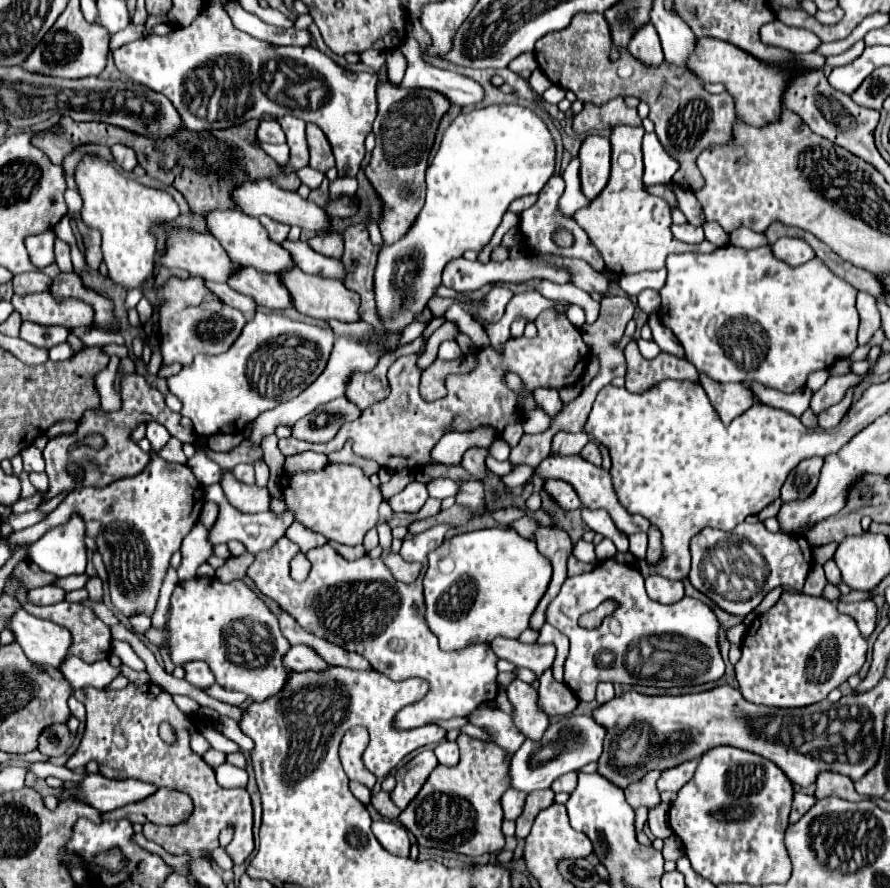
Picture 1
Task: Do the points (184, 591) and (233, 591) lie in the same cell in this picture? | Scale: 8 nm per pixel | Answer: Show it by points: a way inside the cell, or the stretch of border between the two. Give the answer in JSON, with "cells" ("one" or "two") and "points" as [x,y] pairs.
{"cells":"one","points":[[209,599]]}

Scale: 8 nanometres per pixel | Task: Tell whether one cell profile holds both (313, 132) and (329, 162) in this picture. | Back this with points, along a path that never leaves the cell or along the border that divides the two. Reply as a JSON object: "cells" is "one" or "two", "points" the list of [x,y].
{"cells":"one","points":[[318,146]]}

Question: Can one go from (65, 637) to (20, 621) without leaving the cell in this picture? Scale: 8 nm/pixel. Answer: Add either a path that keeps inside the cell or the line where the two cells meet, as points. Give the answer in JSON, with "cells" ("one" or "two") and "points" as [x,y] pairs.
{"cells":"one","points":[[42,636]]}

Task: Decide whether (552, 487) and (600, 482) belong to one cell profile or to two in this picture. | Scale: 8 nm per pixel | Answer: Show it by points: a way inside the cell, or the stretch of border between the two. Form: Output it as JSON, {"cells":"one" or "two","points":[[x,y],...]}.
{"cells":"two","points":[[545,480],[556,478],[568,482],[571,486],[573,486],[575,492],[577,493],[577,496],[581,499],[582,506]]}

